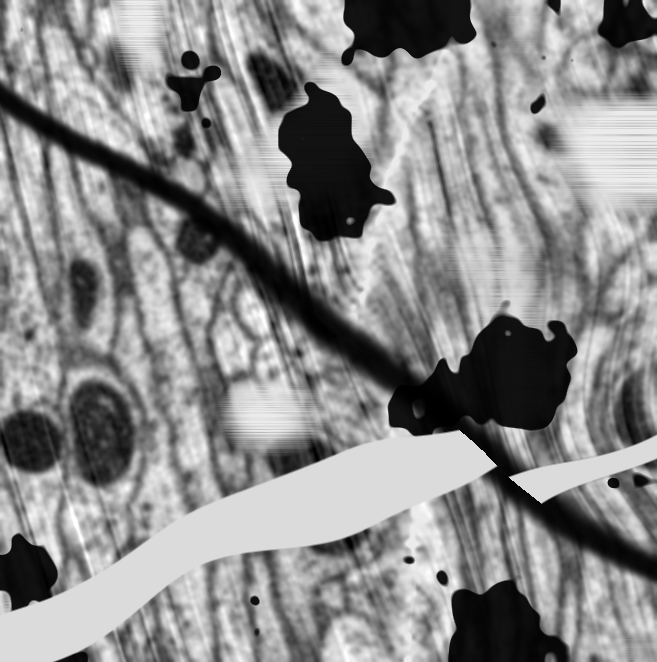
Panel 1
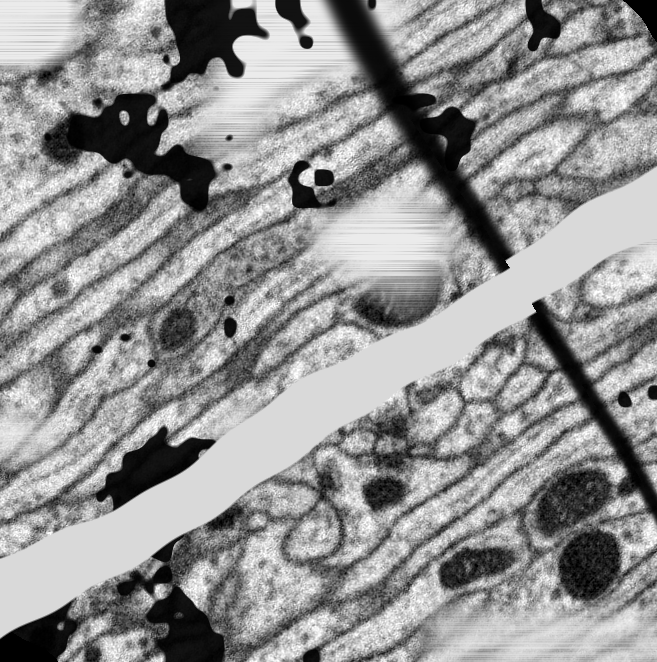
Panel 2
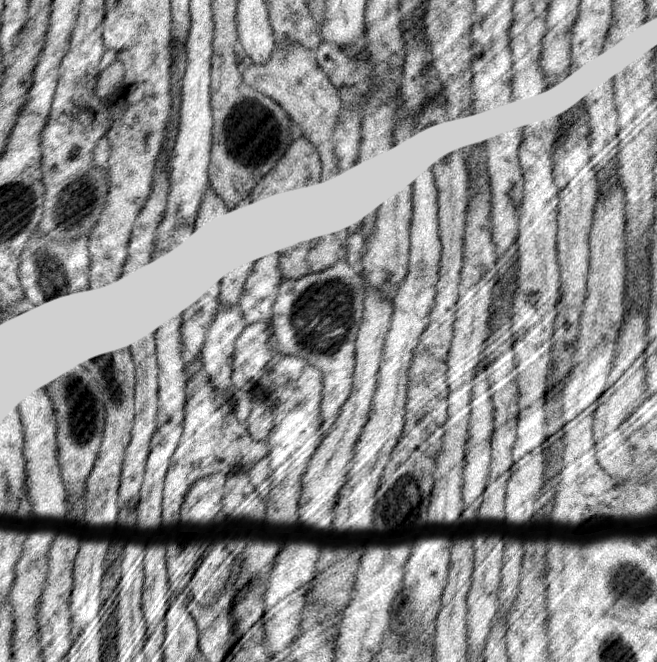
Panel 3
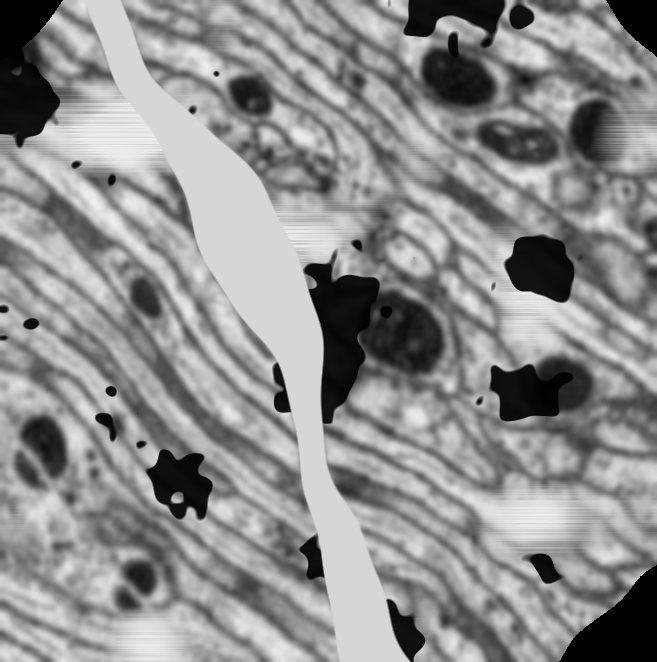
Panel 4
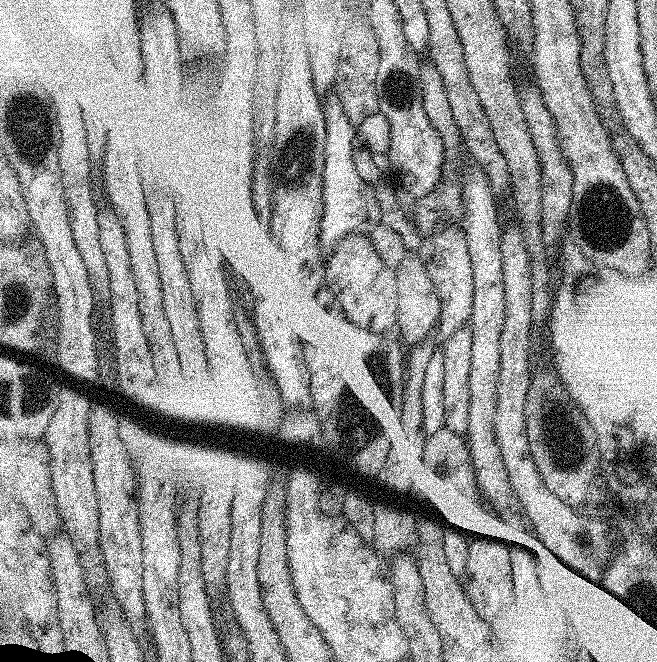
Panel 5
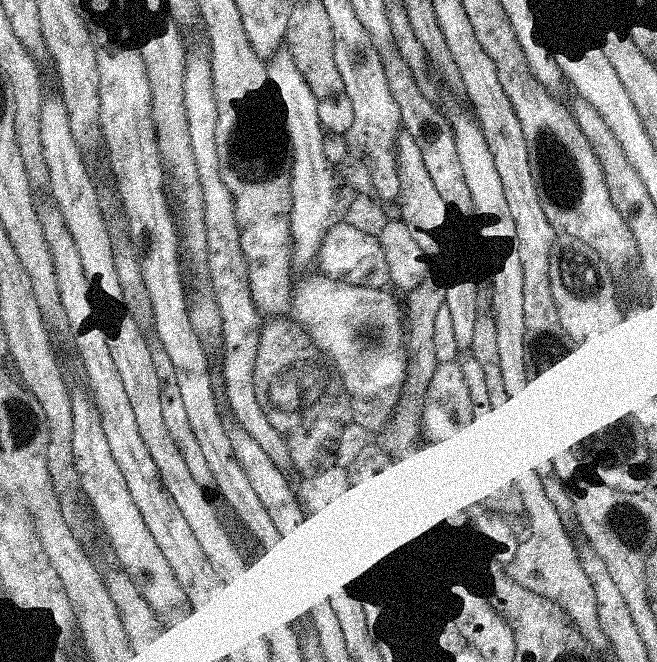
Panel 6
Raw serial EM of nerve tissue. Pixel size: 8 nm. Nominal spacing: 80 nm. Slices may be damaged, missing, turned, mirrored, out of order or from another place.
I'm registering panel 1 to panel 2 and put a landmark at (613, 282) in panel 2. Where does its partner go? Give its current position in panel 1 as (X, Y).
(356, 631)

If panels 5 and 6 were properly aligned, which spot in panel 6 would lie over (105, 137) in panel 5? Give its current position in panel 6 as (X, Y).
(63, 102)

